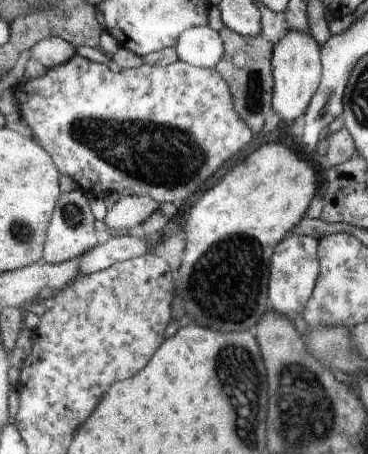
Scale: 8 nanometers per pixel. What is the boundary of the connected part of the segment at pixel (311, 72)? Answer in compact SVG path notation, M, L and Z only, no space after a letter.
M289 30L275 42L270 65L274 72L275 113L281 121L291 124L306 110L311 96L319 85L321 77L319 45L309 34Z

